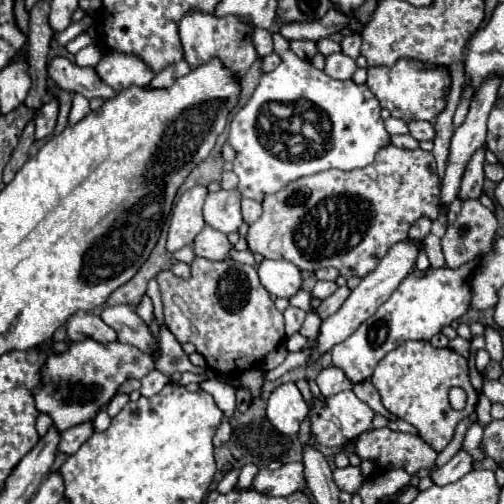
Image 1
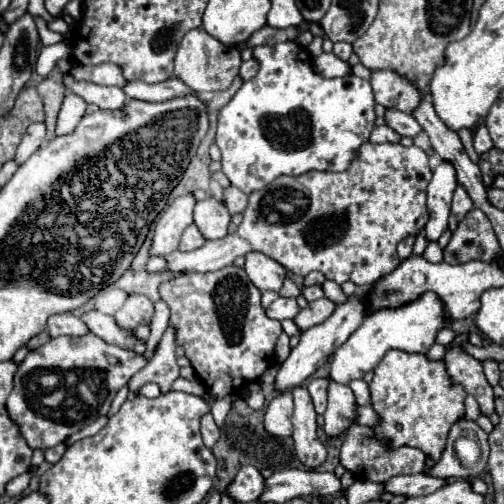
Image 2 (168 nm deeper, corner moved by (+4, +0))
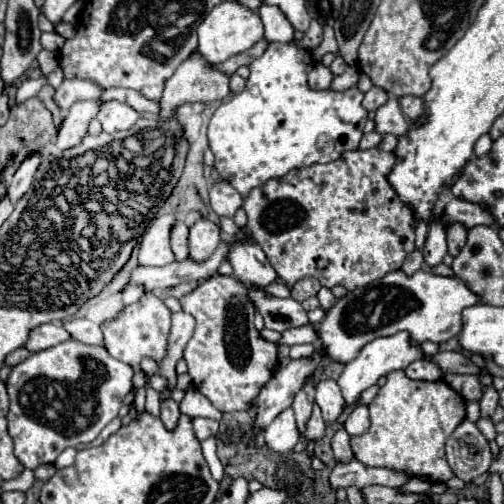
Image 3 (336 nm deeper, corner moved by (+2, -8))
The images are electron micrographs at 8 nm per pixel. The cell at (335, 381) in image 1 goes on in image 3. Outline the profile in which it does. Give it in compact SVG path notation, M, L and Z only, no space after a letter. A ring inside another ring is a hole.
M314 406L312 418L308 420L306 430L300 434L300 440L298 440L298 444L294 446L294 452L304 452L310 442L318 442L318 440L324 436L324 430L326 430L326 424L324 424L324 420L322 420L322 414L318 412L318 406Z

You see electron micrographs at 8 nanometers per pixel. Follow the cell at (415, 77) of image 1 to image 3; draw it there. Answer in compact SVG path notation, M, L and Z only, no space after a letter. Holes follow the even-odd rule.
M372 86L372 88L364 94L362 106L364 106L366 110L378 110L382 104L386 104L386 100L388 100L388 94L386 94L382 88Z

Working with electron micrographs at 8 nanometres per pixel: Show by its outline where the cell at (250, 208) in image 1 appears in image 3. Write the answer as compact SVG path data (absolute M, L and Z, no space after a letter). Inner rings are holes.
M218 180L210 188L210 206L218 216L232 218L242 206L242 196L226 180Z

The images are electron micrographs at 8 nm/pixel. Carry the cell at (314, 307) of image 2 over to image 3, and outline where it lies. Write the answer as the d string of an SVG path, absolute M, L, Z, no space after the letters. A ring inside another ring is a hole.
M306 326L306 328L292 328L282 332L282 338L276 342L286 344L286 346L294 346L294 344L318 344L318 334L314 332L314 326Z

